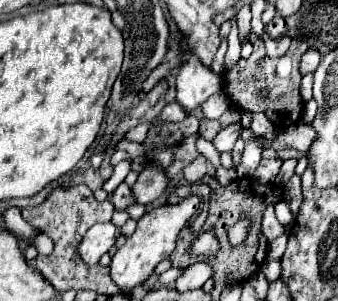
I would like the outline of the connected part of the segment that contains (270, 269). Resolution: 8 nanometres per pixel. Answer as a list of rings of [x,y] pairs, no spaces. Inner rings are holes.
[[[267,260],[263,264],[263,272],[265,272],[265,276],[267,276],[269,282],[279,280],[279,276],[281,276],[281,262],[279,260]]]

